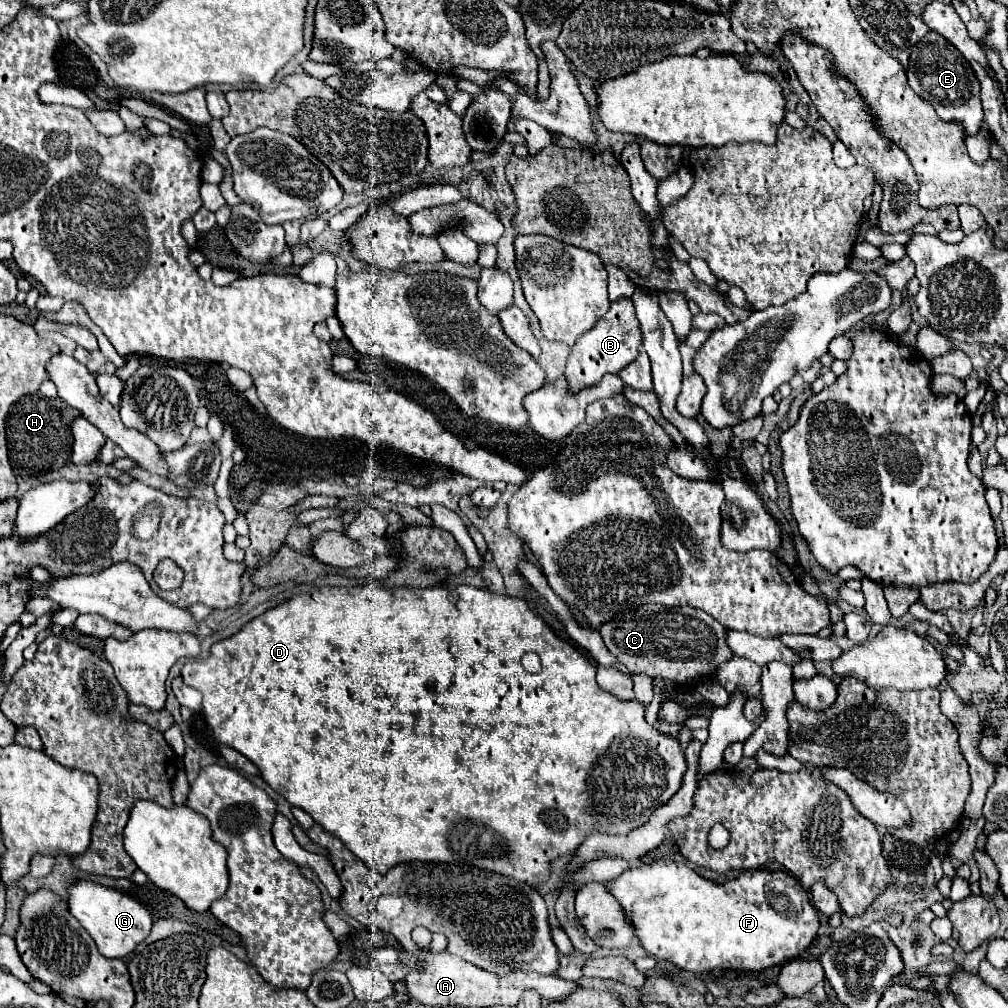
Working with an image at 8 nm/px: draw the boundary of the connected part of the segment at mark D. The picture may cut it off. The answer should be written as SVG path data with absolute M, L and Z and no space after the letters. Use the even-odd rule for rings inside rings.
M440 583L426 589L354 585L324 587L310 595L298 595L252 619L236 635L214 643L206 661L186 663L182 667L182 679L204 695L202 709L216 741L256 763L262 779L276 793L312 815L318 825L342 839L376 873L386 873L390 867L406 861L466 863L538 887L542 881L548 881L550 863L558 857L572 855L588 835L626 835L630 829L644 825L652 811L676 795L688 767L678 739L652 727L644 719L646 707L640 701L622 701L602 691L596 683L596 667L580 651L556 637L524 599L470 585ZM526 651L540 655L540 673L528 673L520 665Z

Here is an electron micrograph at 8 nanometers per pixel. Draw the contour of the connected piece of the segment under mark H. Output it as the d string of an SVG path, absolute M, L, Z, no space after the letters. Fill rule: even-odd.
M38 393L24 395L10 407L6 418L6 435L8 451L10 451L10 463L14 473L16 473L16 479L18 479L18 493L16 493L18 499L28 489L32 489L40 483L56 481L56 479L92 481L94 477L100 477L100 475L112 475L114 477L114 465L76 465L76 463L72 463L72 459L70 459L70 453L72 453L70 423L78 415L80 413L74 411L70 405L66 405L60 397L48 399L48 397L42 397ZM34 449L46 451L44 461L38 461L38 453Z

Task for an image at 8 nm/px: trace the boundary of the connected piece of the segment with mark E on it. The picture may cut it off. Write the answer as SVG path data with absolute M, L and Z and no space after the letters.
M930 31L912 47L906 77L908 77L908 85L926 103L934 107L936 115L942 121L960 123L966 129L966 135L976 135L980 131L980 125L984 119L982 119L982 99L980 99L978 79L970 63L962 59L962 53L952 43L946 43L942 35Z

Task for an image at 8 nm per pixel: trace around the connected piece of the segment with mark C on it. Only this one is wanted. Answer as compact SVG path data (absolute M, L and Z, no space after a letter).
M640 605L600 627L608 651L632 673L670 679L678 685L712 677L714 669L732 657L724 643L724 631L726 629L702 609L664 605Z

